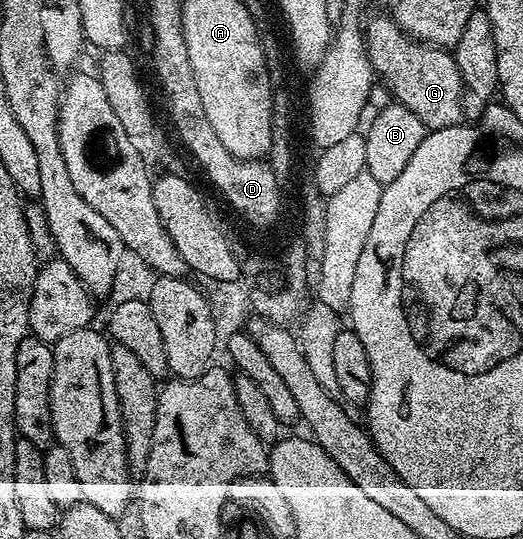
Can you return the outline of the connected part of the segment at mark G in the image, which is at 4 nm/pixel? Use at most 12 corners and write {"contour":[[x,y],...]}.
{"contour":[[389,16],[365,26],[371,69],[428,131],[464,121],[450,49]]}

